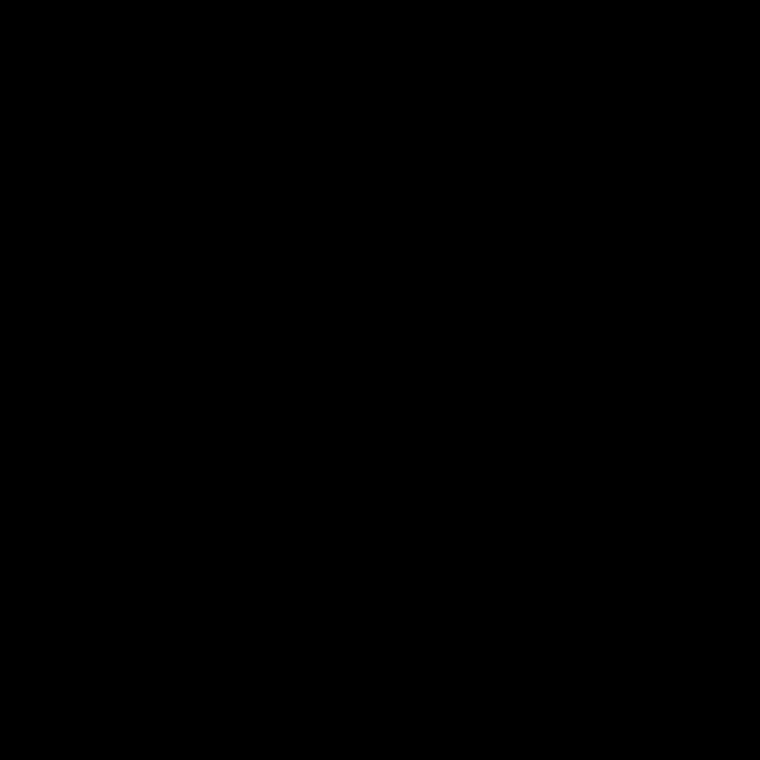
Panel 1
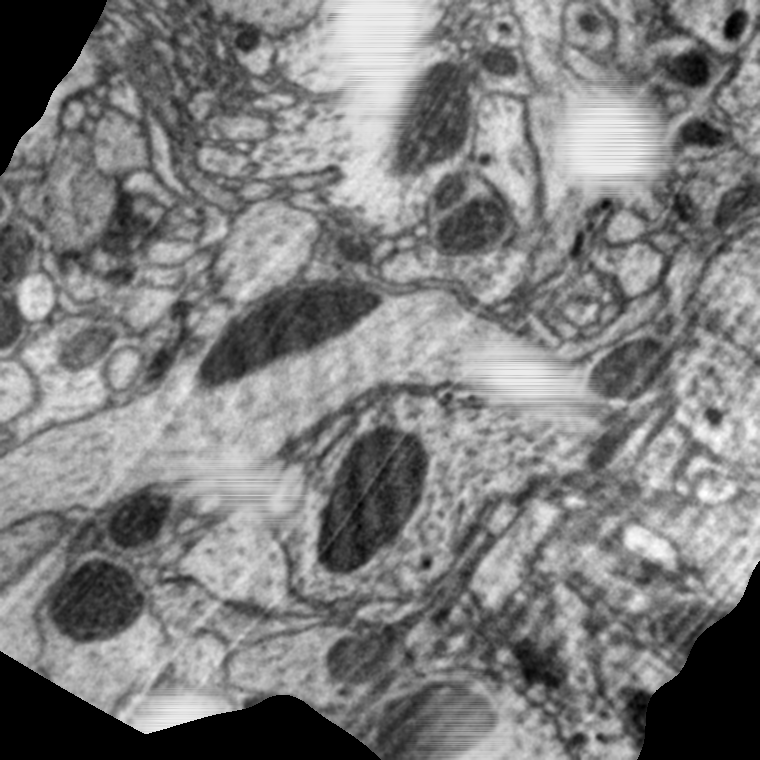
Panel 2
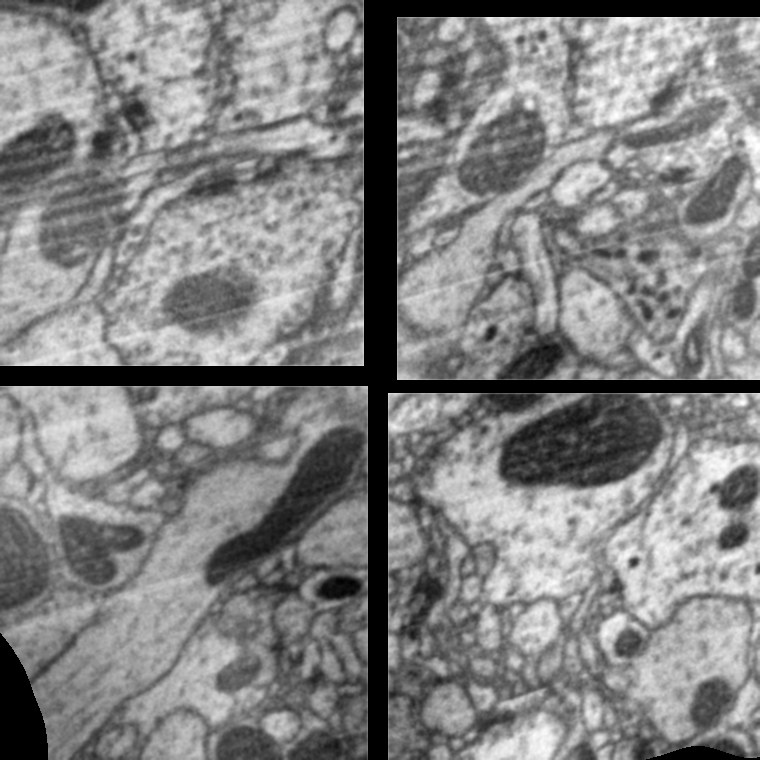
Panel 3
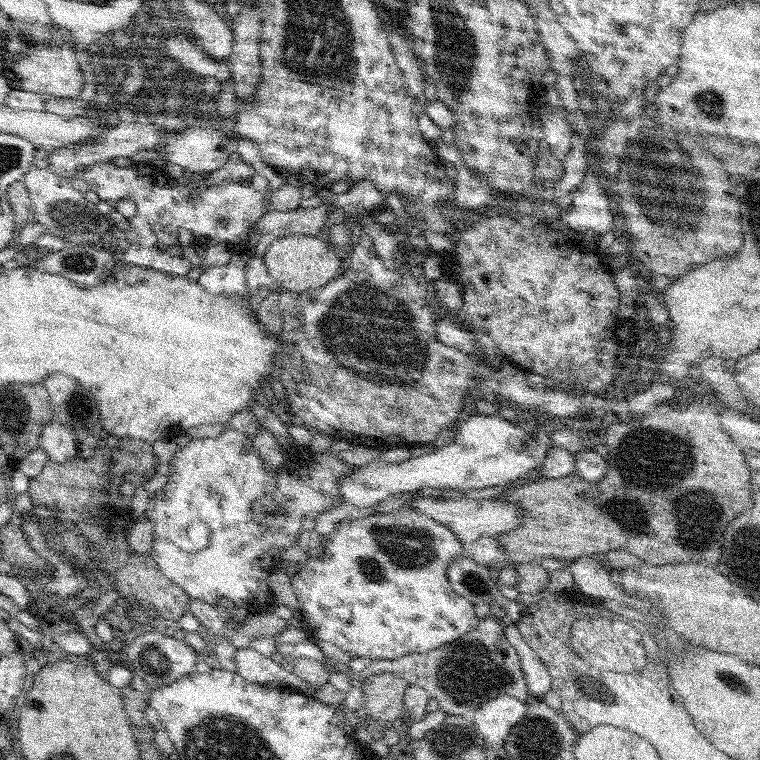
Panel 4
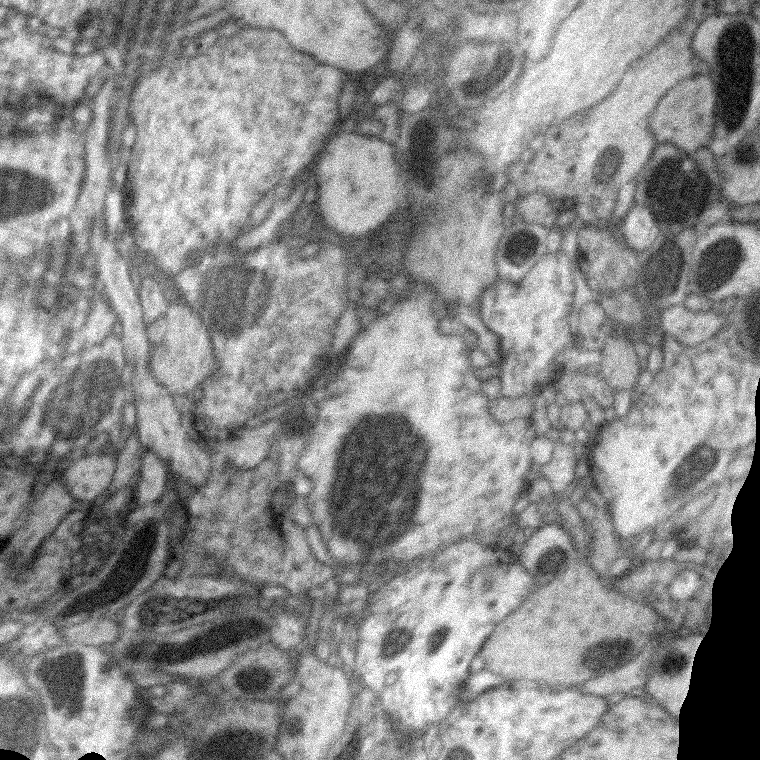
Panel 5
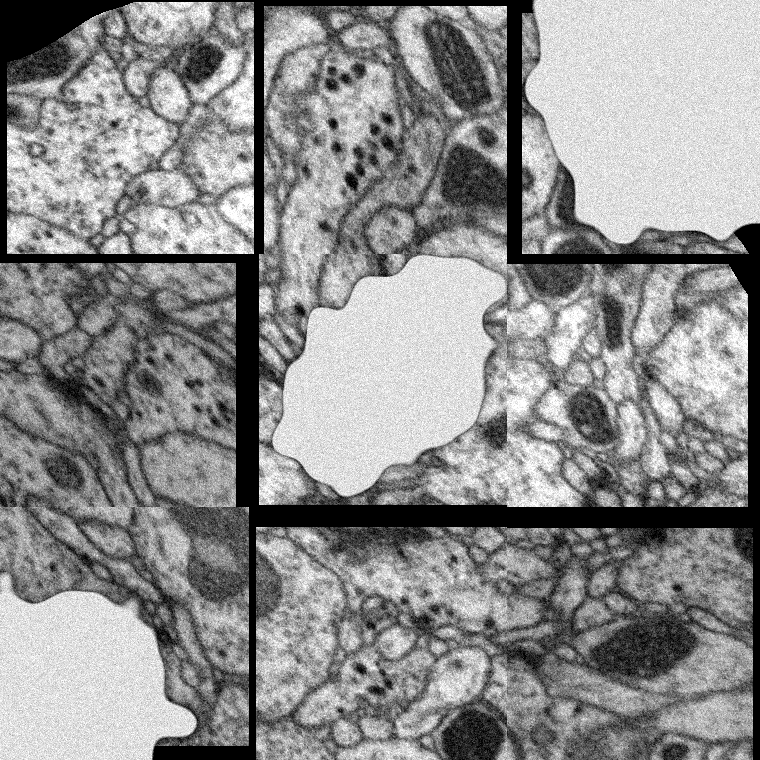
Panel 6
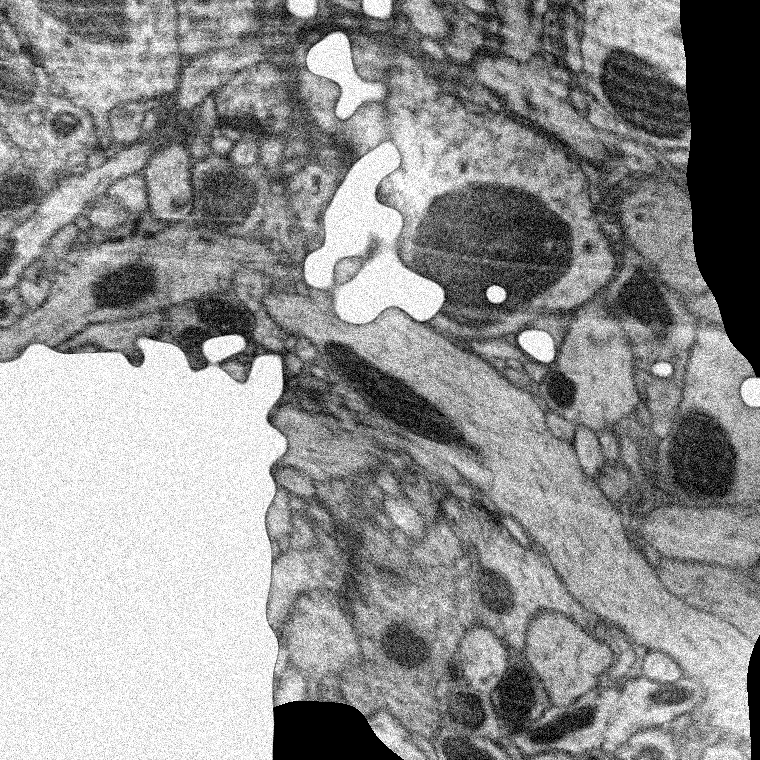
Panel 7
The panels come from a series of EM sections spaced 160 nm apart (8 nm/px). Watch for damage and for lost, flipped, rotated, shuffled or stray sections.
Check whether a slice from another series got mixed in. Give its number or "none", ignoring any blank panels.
6

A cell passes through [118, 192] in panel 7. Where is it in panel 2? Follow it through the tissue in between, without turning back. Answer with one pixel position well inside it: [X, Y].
[623, 226]

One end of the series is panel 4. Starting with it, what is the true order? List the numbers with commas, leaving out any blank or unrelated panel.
4, 5, 3, 2, 7

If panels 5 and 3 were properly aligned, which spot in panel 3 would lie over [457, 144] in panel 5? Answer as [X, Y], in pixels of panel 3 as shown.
[203, 527]

